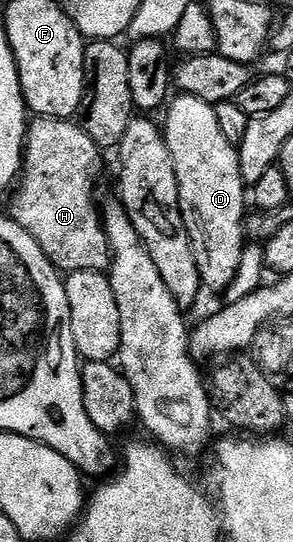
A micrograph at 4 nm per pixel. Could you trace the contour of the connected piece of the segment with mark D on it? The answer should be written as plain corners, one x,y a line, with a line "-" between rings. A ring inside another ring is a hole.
187,93
175,96
169,102
165,113
164,136
168,151
172,155
172,167
176,171
178,180
178,198
184,227
188,227
192,255
196,255
196,271
200,271
200,279
207,290
225,291
240,270
241,255
248,244
246,235
248,186
246,180
240,175
237,148
232,143
228,143
228,138
221,133
214,106
204,103
204,99
196,99

